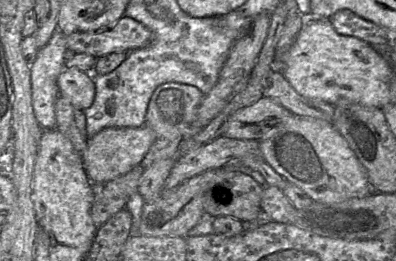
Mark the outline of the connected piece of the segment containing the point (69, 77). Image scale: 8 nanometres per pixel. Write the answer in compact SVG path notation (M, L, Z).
M64 69L57 79L57 86L59 95L81 111L90 108L94 102L96 87L89 73Z

